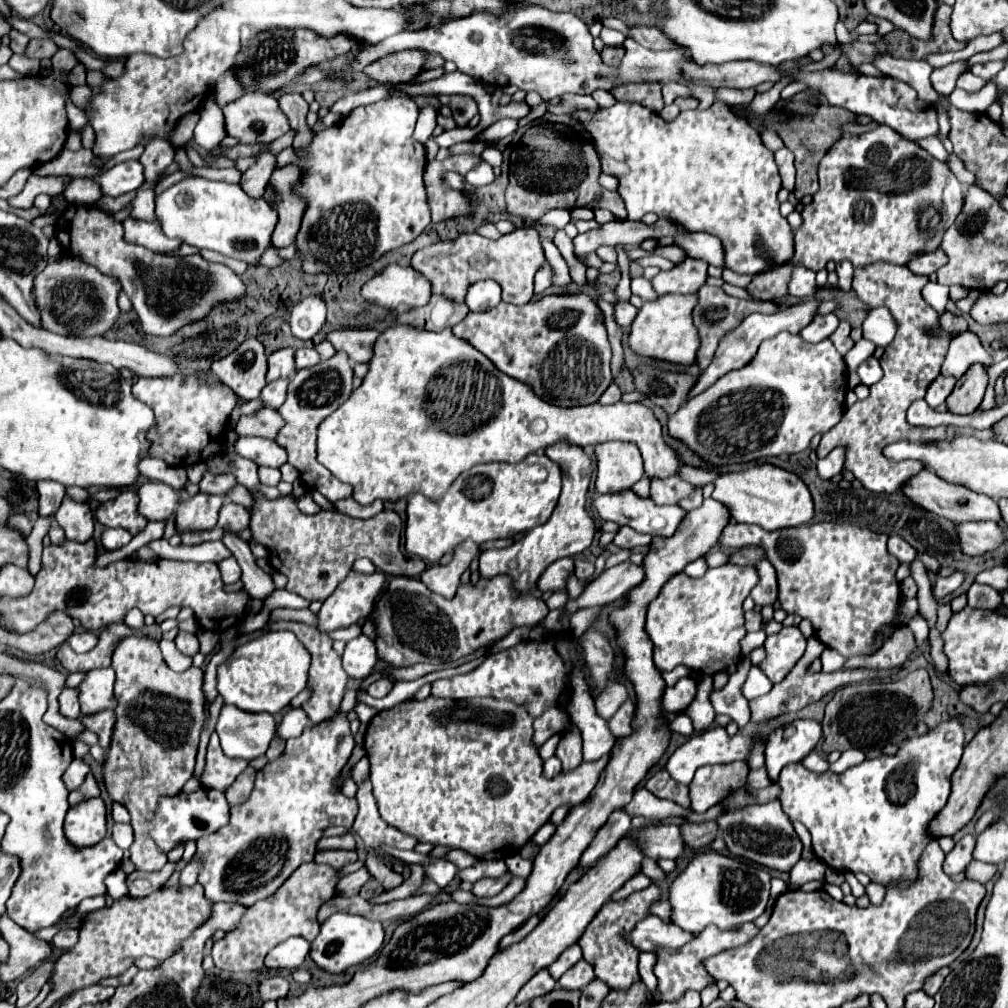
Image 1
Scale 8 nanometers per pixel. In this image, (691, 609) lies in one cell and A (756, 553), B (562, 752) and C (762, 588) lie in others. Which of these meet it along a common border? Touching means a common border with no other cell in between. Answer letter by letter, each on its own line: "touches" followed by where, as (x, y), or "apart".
A: touches (740, 565)
B: apart
C: touches (757, 581)

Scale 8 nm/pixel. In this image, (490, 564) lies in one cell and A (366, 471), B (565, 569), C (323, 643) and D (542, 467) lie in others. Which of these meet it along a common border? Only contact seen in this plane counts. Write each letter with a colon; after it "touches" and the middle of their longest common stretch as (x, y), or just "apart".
A: touches (569, 442)
B: touches (548, 568)
C: apart
D: touches (560, 490)

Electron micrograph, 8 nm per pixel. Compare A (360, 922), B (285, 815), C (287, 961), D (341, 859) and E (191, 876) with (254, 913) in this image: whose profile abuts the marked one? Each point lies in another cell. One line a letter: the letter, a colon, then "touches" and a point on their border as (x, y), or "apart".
A: touches (317, 933)
B: touches (282, 884)
C: touches (280, 942)
D: touches (326, 864)
E: apart

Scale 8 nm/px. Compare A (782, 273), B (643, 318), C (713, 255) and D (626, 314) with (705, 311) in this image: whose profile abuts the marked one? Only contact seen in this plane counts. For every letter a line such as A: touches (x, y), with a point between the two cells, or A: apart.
A: touches (764, 299)
B: touches (696, 326)
C: apart
D: apart

